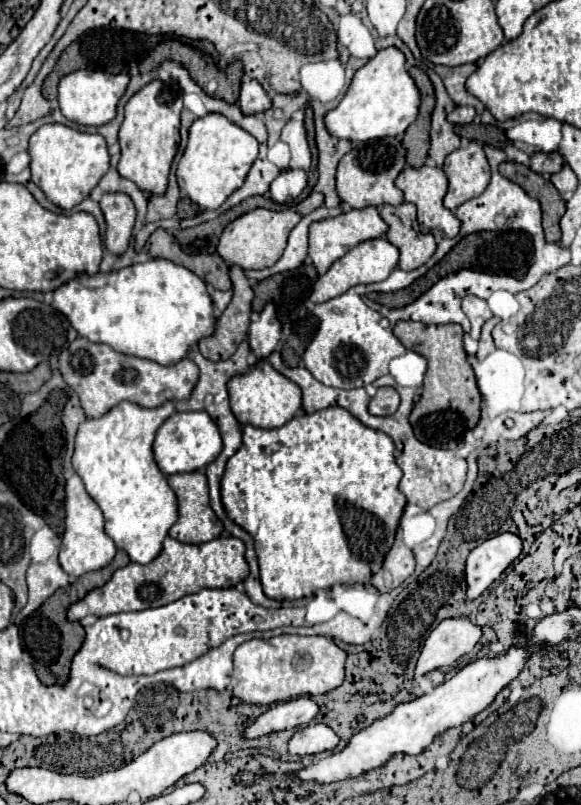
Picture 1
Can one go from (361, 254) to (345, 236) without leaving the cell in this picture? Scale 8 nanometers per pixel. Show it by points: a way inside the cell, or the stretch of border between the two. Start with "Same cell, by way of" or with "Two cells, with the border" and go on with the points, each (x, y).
Two cells, with the border (319, 276), (325, 275), (338, 259), (345, 257), (346, 253), (349, 253), (350, 249), (353, 249), (356, 245), (385, 236)

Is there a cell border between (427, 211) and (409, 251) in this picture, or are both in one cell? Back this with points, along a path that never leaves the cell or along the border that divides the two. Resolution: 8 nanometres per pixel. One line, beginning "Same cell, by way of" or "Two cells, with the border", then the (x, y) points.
Two cells, with the border (404, 202), (413, 203), (417, 207), (417, 220), (421, 232), (423, 234), (433, 234), (438, 241)

